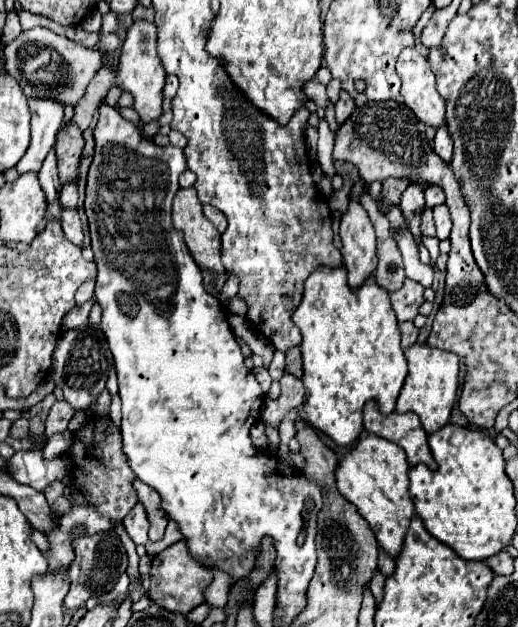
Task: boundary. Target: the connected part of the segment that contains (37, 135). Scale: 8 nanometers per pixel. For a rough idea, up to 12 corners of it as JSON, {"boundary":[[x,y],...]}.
{"boundary":[[30,98],[32,140],[18,174],[40,172],[64,122],[64,104]]}

